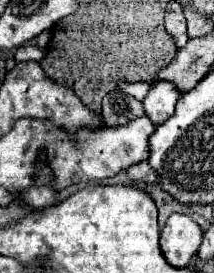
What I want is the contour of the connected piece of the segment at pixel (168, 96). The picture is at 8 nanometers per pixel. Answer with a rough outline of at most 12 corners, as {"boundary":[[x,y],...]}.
{"boundary":[[158,81],[144,99],[146,115],[156,123],[172,117],[180,91]]}

